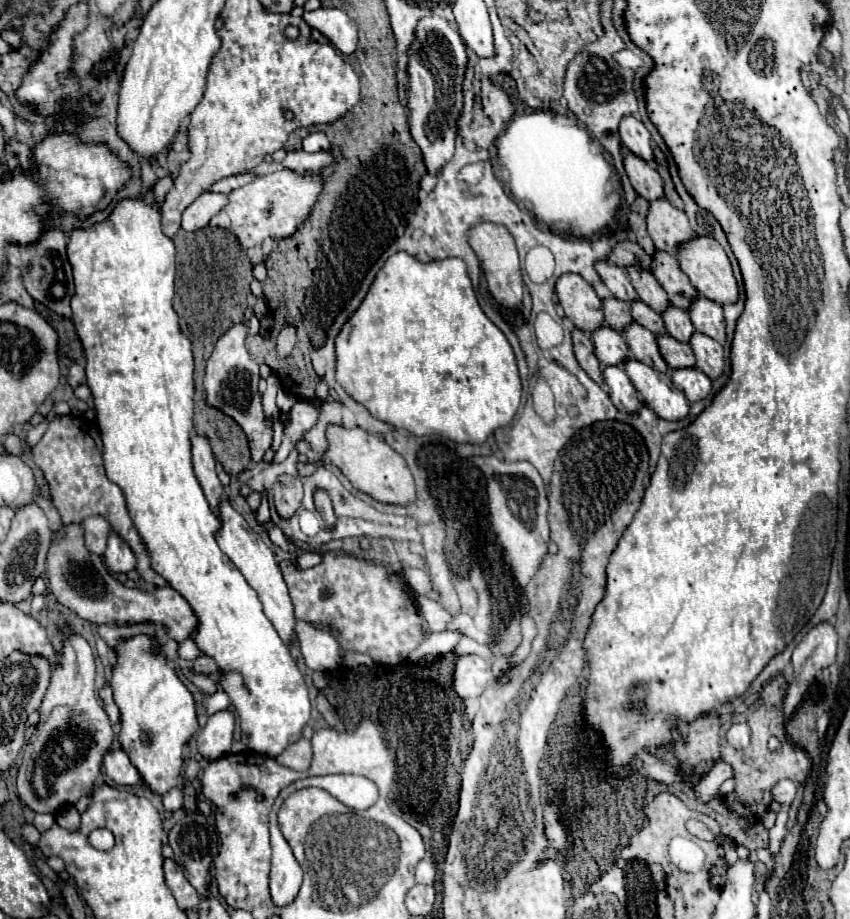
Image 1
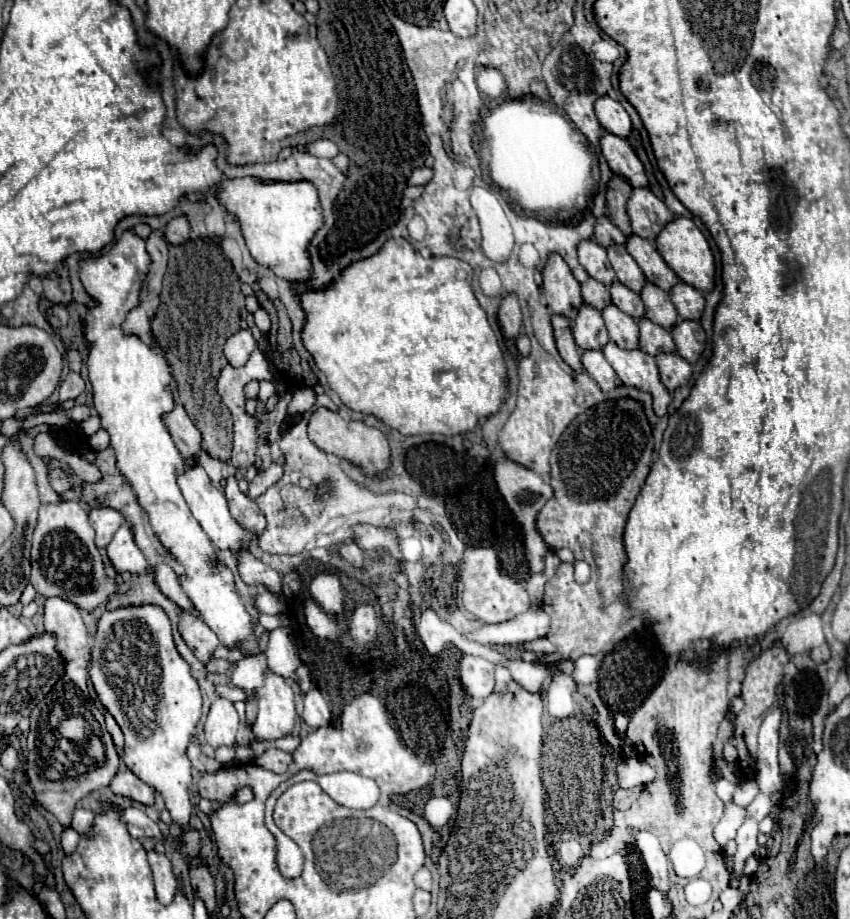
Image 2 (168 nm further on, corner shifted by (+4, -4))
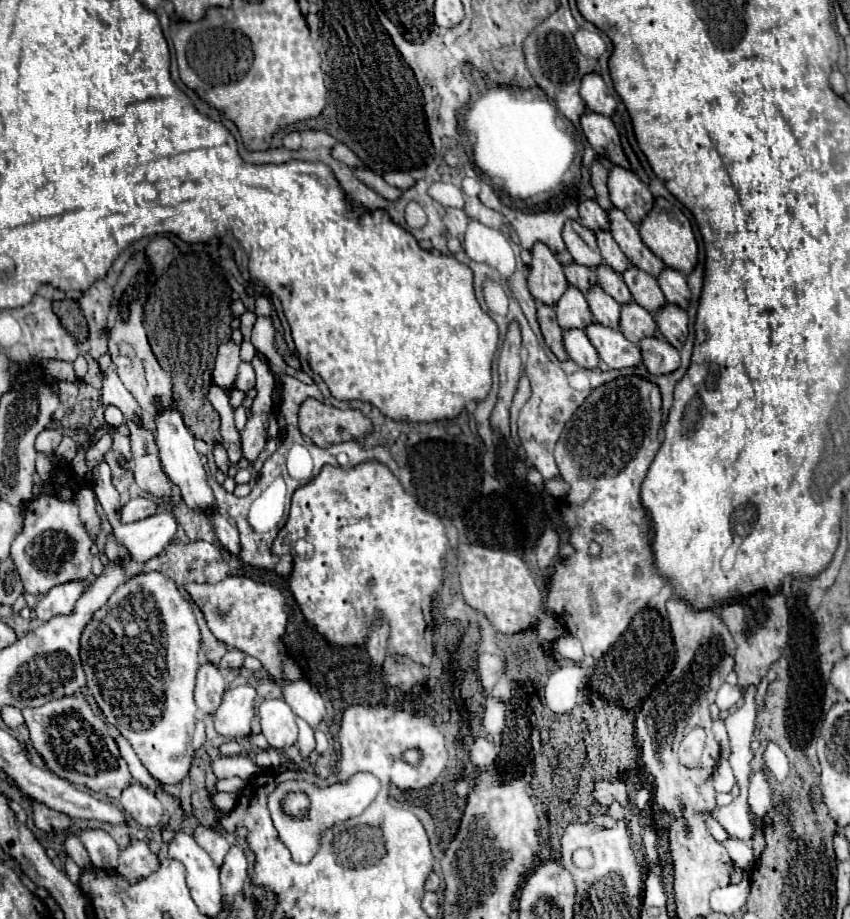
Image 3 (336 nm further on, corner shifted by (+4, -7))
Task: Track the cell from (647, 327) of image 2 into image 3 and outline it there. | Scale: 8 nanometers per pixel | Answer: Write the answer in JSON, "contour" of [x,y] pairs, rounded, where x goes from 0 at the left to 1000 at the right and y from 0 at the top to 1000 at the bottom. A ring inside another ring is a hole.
{"contour":[[[739,330],[739,334],[732,334],[729,360],[739,371],[753,373],[755,369],[772,365],[772,347],[751,330]]]}

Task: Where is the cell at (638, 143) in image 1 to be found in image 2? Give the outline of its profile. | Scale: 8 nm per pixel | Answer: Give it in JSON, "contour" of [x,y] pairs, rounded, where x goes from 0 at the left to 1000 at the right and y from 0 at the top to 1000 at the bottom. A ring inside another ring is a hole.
{"contour":[[[706,104],[706,109],[701,109],[699,113],[701,118],[701,126],[708,135],[711,141],[729,148],[729,150],[736,150],[744,141],[744,133],[741,133],[741,126],[736,124],[736,120],[732,118],[732,113],[718,104]]]}

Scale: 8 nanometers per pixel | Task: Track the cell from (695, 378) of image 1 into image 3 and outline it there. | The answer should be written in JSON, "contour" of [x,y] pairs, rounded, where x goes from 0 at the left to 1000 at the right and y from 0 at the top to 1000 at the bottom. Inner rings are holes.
{"contour":[[[762,367],[753,373],[758,397],[767,408],[786,408],[800,399],[800,384],[779,367]]]}

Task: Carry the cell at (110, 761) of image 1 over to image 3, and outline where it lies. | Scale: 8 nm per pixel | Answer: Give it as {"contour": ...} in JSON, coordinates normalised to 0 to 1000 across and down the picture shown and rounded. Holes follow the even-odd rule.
{"contour":[[[153,852],[141,865],[144,878],[169,900],[179,900],[188,896],[191,874],[184,869],[181,861],[165,852]]]}

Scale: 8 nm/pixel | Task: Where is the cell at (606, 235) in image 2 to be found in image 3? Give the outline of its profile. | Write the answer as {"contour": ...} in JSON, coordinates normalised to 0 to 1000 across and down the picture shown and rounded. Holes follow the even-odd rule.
{"contour":[[[689,217],[687,221],[682,221],[682,243],[699,254],[718,251],[715,232],[696,217]]]}

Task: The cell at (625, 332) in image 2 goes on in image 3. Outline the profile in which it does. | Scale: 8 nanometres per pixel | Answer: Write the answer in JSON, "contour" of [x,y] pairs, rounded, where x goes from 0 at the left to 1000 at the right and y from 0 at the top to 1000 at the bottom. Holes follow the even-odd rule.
{"contour":[[[701,310],[689,319],[689,325],[692,325],[694,338],[696,338],[701,351],[706,351],[711,356],[718,356],[722,360],[729,358],[729,338],[732,338],[732,334],[715,319],[706,317],[706,312]]]}

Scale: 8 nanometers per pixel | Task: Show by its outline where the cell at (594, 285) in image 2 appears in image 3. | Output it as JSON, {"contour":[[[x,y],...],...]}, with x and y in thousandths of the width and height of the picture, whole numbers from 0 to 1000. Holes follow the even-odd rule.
{"contour":[[[673,286],[673,288],[664,291],[664,297],[666,297],[668,308],[675,310],[675,312],[680,312],[685,319],[692,319],[692,314],[701,310],[701,297],[694,291]]]}

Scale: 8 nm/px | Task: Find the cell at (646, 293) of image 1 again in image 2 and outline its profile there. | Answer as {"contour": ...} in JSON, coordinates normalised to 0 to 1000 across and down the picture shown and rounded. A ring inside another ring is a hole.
{"contour":[[[720,266],[713,270],[713,274],[715,274],[715,285],[722,292],[727,305],[732,309],[736,309],[741,316],[753,318],[760,303],[758,303],[755,294],[751,292],[748,283],[736,274],[736,270],[732,266]]]}

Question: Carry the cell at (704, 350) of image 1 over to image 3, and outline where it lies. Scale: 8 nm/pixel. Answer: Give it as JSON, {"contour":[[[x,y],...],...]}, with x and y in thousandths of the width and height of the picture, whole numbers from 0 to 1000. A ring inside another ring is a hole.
{"contour":[[[786,330],[774,338],[772,351],[774,351],[776,365],[788,375],[793,375],[795,380],[802,380],[802,375],[807,373],[807,367],[809,367],[809,343],[807,343],[807,338]]]}

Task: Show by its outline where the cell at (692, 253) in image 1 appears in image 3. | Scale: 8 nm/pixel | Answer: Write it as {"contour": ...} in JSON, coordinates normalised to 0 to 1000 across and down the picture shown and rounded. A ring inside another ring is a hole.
{"contour":[[[772,217],[772,225],[767,227],[767,234],[762,234],[762,238],[758,238],[758,243],[751,247],[755,262],[762,267],[762,271],[776,280],[781,284],[784,291],[802,295],[802,297],[814,297],[819,286],[821,286],[821,264],[814,251],[814,245],[809,240],[809,236],[791,221],[786,221],[784,217]]]}

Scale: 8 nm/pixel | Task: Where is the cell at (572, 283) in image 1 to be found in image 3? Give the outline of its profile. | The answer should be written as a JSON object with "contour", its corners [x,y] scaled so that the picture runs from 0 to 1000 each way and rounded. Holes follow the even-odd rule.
{"contour":[[[631,264],[626,271],[621,312],[624,319],[640,332],[654,332],[668,314],[664,291],[640,264]]]}

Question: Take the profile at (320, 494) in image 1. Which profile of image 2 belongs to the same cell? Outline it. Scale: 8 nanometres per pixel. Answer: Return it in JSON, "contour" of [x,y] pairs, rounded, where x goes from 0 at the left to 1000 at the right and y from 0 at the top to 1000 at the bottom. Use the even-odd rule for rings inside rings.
{"contour":[[[409,590],[409,592],[398,592],[398,598],[400,598],[400,605],[407,607],[407,612],[421,620],[421,622],[428,622],[428,607],[426,607],[426,601],[419,592]]]}

